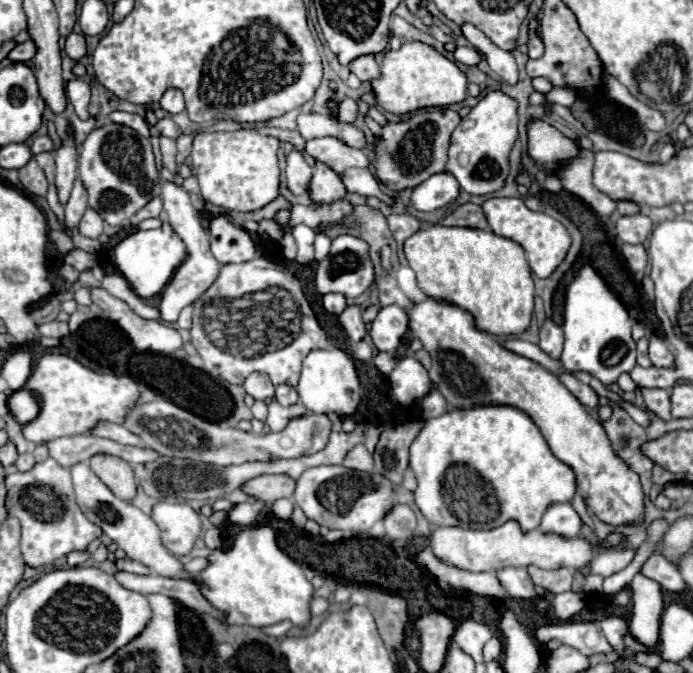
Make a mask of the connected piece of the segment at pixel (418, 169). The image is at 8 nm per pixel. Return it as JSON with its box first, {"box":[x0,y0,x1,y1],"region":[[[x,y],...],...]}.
{"box":[373,108,459,192],"region":[[[429,108],[413,114],[407,120],[387,122],[379,134],[381,140],[373,146],[373,168],[377,180],[383,182],[389,190],[401,192],[407,188],[415,188],[433,174],[447,172],[445,164],[449,138],[457,128],[459,120],[459,114],[451,108]]]}

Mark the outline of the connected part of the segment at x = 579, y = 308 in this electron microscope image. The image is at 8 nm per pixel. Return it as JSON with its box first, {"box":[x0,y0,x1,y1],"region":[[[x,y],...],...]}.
{"box":[563,266,635,384],"region":[[[583,266],[567,286],[565,294],[563,368],[567,372],[589,372],[603,384],[617,382],[619,374],[631,372],[635,366],[635,340],[631,338],[631,326],[633,320],[629,318],[625,304],[591,266]]]}

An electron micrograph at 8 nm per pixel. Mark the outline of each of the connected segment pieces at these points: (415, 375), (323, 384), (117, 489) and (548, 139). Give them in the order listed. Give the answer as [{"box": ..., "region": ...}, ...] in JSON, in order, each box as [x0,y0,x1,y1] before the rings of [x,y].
[{"box":[389,356,431,406],"region":[[[405,356],[397,362],[395,370],[389,374],[389,384],[393,396],[403,406],[413,404],[431,390],[427,370],[413,356]]]},{"box":[297,348,361,416],"region":[[[339,348],[331,350],[311,350],[307,358],[303,360],[303,370],[301,378],[297,384],[299,400],[303,406],[315,414],[331,414],[337,412],[341,416],[349,416],[357,410],[361,402],[361,392],[359,392],[359,380],[355,372],[353,360]]]},{"box":[89,454,137,500],"region":[[[97,454],[91,458],[89,462],[91,470],[99,476],[99,480],[121,500],[131,500],[137,492],[135,486],[135,476],[133,476],[133,468],[117,458],[117,456],[105,456],[105,454]]]},{"box":[527,122,579,172],"region":[[[531,122],[527,136],[531,158],[541,164],[547,172],[557,170],[557,164],[561,164],[561,160],[569,160],[579,152],[575,140],[563,136],[557,128],[549,126],[547,122]]]}]

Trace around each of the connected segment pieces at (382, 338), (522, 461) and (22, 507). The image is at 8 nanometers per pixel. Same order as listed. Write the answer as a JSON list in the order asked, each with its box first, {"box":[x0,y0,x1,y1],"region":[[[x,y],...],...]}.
[{"box":[369,304,409,354],"region":[[[397,304],[383,306],[377,318],[371,322],[371,330],[369,330],[375,348],[393,354],[401,342],[401,336],[407,330],[407,322],[409,318],[403,308],[399,308]]]},{"box":[409,404,575,530],"region":[[[489,404],[489,406],[473,406],[473,408],[451,408],[443,416],[425,420],[423,428],[419,430],[417,438],[411,444],[409,466],[413,468],[413,472],[417,476],[415,502],[417,502],[419,510],[423,512],[423,516],[435,526],[461,526],[461,528],[481,528],[481,530],[485,530],[485,528],[497,528],[497,524],[505,524],[507,520],[517,520],[521,524],[521,528],[529,530],[529,528],[537,528],[541,524],[541,516],[543,516],[543,512],[549,504],[553,504],[553,502],[571,502],[573,494],[575,494],[575,472],[573,472],[573,468],[553,456],[553,452],[549,450],[549,446],[547,446],[545,438],[541,436],[539,428],[535,426],[535,422],[523,410],[519,410],[515,406],[505,406],[505,404]]]},{"box":[5,458,101,568],"region":[[[53,458],[35,464],[29,472],[7,474],[5,486],[7,514],[21,522],[21,554],[27,566],[41,568],[53,564],[57,558],[63,558],[73,550],[85,550],[101,536],[101,528],[89,522],[75,502],[69,470]]]}]

